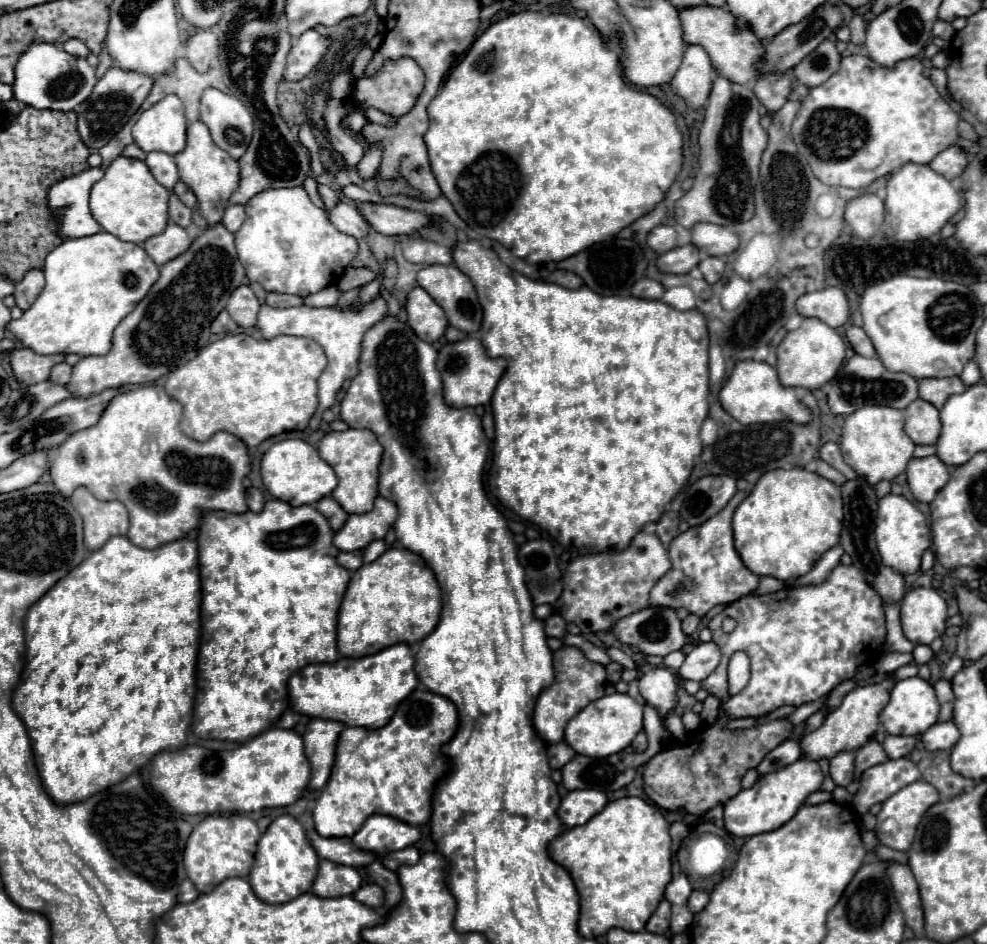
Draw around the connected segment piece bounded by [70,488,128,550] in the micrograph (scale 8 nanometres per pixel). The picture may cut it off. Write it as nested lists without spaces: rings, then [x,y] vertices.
[[[76,488],[70,500],[84,518],[84,544],[88,550],[100,548],[110,536],[128,532],[128,510],[122,502],[102,502],[86,488]]]

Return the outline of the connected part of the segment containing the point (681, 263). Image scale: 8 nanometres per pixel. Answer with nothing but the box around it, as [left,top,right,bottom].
[658,244,702,274]

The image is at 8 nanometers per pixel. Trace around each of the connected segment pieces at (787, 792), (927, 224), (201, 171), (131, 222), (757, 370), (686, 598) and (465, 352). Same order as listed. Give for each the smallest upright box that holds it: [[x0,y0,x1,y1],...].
[[724,756,824,838],[886,164,960,240],[174,122,238,226],[90,156,170,244],[720,360,812,424],[650,492,758,616],[438,338,506,408]]

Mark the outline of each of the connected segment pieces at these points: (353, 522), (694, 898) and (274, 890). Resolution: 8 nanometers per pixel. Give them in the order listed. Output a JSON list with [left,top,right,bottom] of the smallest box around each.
[[334,496,398,552],[688,890,708,914],[250,814,318,904]]

